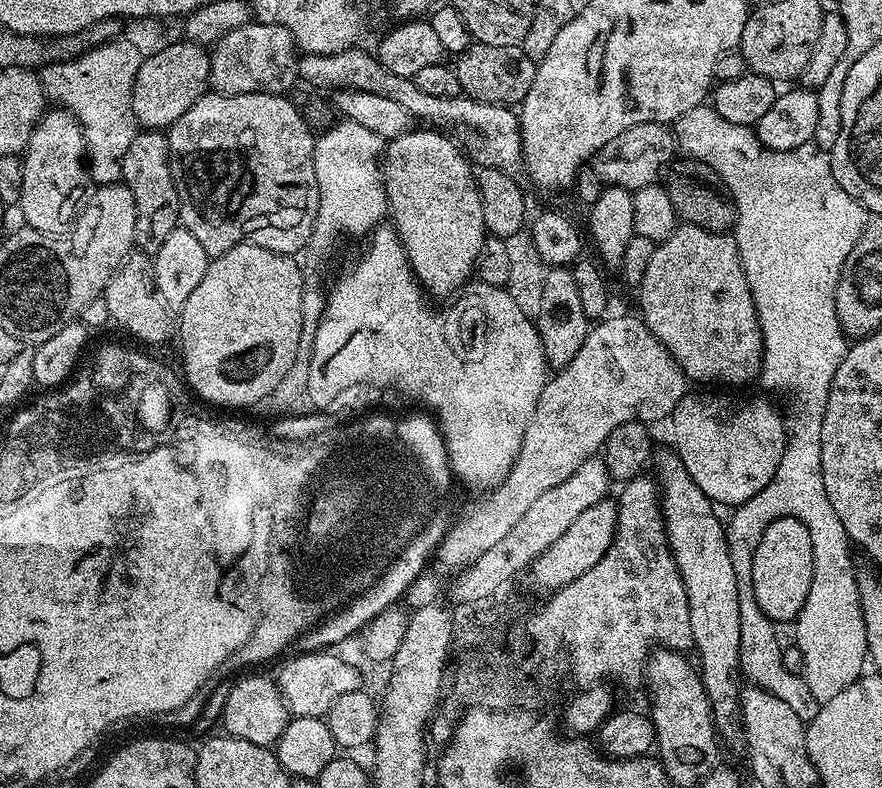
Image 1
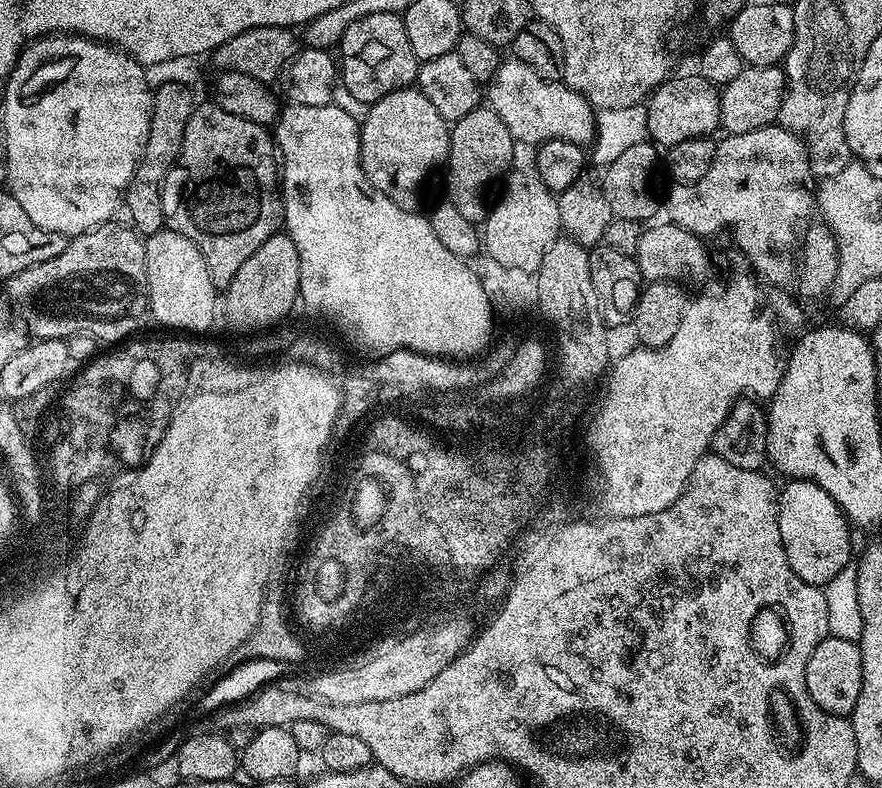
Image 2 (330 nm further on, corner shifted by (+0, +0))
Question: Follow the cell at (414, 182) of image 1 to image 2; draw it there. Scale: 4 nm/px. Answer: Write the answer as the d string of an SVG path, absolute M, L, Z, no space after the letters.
M415 86L399 88L371 104L368 117L360 124L360 165L375 188L382 190L382 194L386 194L394 202L404 204L404 196L419 190L420 183L428 176L428 171L435 164L443 165L447 161L449 135L449 121L444 120L438 110L434 110L426 94L422 94Z

